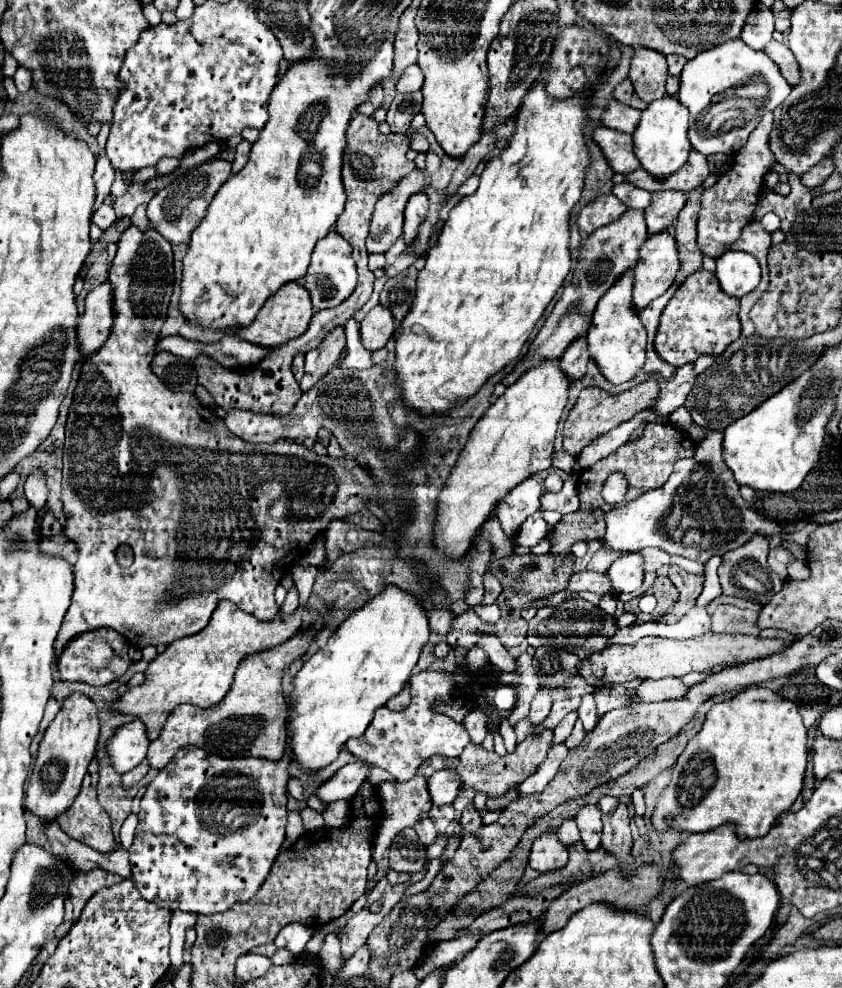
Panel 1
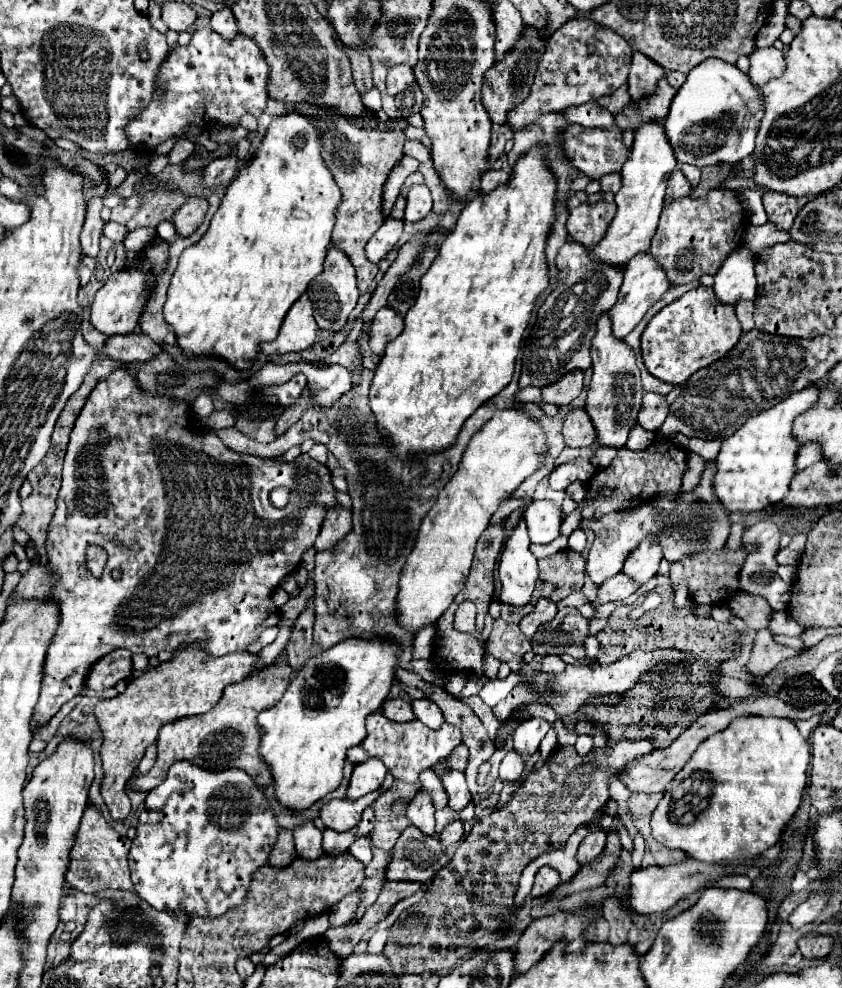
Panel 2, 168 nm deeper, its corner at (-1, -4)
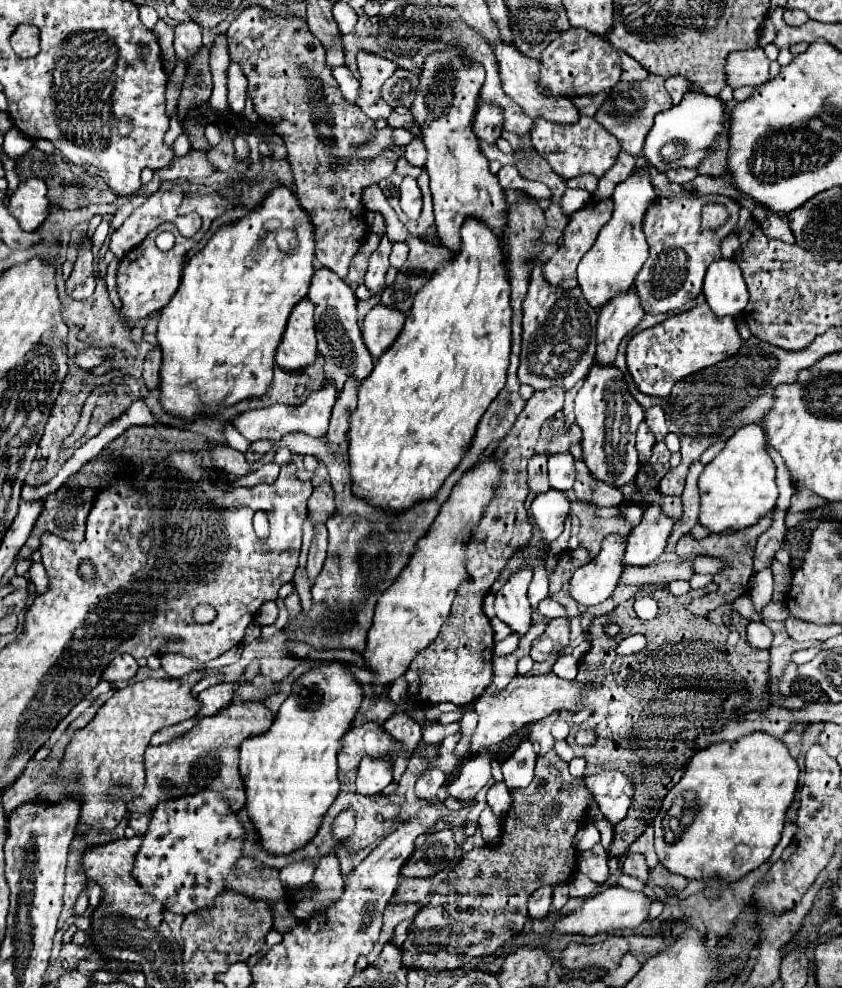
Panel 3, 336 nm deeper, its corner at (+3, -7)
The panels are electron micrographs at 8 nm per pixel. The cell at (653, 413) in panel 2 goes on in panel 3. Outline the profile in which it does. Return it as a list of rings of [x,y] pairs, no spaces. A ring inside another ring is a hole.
[[[646,421],[640,423],[638,431],[636,431],[636,449],[638,449],[638,455],[640,455],[640,461],[642,463],[648,463],[650,455],[652,455],[652,447],[654,447],[654,435],[652,431],[648,429]]]

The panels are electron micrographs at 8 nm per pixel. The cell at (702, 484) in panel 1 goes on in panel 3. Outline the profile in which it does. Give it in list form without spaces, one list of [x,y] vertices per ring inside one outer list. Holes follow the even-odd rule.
[[[610,533],[602,541],[602,549],[584,567],[574,571],[568,593],[582,605],[598,605],[608,599],[622,571],[622,557],[626,549],[626,539],[620,533]]]

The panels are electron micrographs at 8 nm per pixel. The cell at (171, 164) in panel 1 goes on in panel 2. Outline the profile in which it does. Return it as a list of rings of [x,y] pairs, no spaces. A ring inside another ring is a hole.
[[[188,138],[176,140],[176,144],[174,144],[172,152],[170,152],[170,162],[172,162],[172,164],[184,162],[184,160],[192,154],[192,150],[194,150],[194,144],[192,144]]]

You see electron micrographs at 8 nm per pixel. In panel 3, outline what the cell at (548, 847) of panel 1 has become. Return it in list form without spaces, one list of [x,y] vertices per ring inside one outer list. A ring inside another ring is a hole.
[[[542,885],[530,895],[528,913],[532,917],[536,917],[536,919],[546,917],[548,911],[550,911],[550,905],[552,905],[552,887],[550,885]]]

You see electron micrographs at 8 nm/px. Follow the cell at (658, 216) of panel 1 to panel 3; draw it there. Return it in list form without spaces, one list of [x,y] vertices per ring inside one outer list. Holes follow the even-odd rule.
[[[672,169],[672,171],[666,171],[664,175],[666,175],[670,181],[684,185],[686,181],[692,181],[692,179],[698,175],[698,171],[696,171],[696,169]]]

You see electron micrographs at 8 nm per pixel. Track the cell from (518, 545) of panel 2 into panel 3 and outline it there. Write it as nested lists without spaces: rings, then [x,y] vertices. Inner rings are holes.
[[[524,561],[522,567],[508,577],[508,581],[496,593],[496,601],[494,601],[496,617],[502,619],[506,625],[510,625],[512,633],[518,635],[524,635],[532,623],[532,611],[526,597],[532,575],[534,575],[534,567],[528,561]]]

